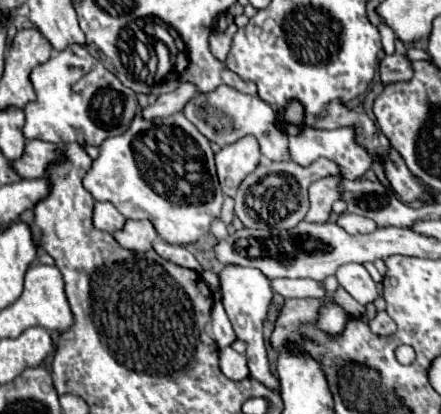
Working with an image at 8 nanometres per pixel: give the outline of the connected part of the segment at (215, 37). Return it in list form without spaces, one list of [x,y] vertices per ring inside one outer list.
[[[233,23],[231,24],[224,33],[220,33],[220,31],[214,31],[212,35],[210,35],[210,51],[214,53],[214,57],[220,61],[220,63],[224,63],[226,61],[226,55],[228,55],[228,51],[230,51],[230,45],[232,45],[232,38],[238,27]]]

